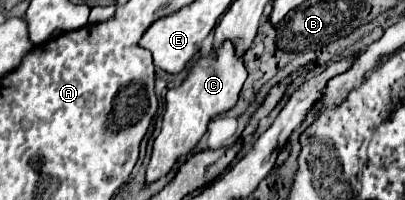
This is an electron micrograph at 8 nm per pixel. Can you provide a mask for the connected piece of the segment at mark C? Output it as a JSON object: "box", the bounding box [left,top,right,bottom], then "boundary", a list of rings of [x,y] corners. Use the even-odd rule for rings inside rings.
{"box":[146,41,244,183],"boundary":[[[228,41],[222,43],[222,47],[212,49],[208,55],[202,55],[200,59],[192,61],[186,79],[166,93],[166,111],[162,117],[160,135],[154,139],[154,151],[146,171],[146,183],[154,183],[162,175],[166,175],[180,155],[186,155],[196,147],[200,137],[206,133],[210,119],[236,105],[244,81],[244,61],[236,57],[234,45]]]}

